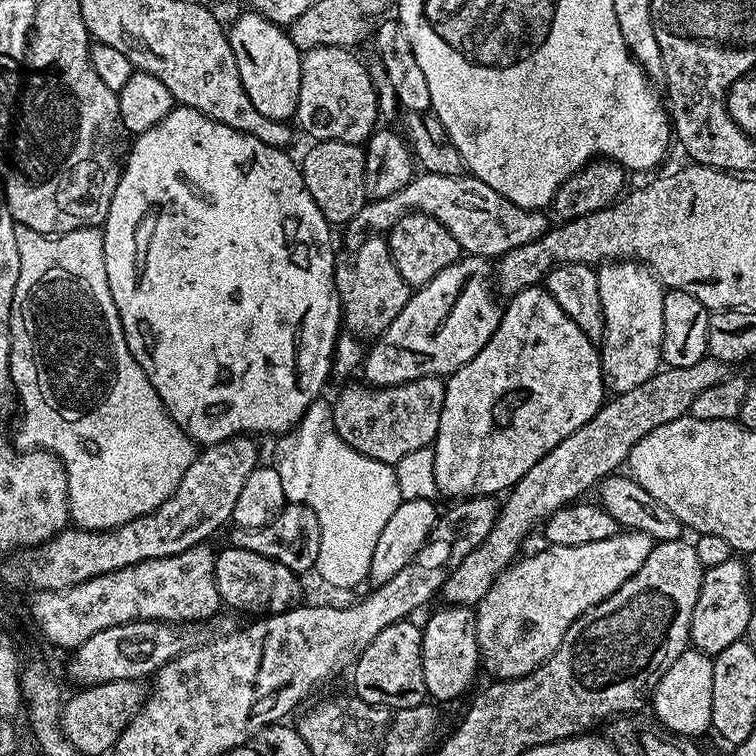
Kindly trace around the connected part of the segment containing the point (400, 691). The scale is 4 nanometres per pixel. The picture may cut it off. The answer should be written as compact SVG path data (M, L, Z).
M405 618L386 626L356 657L352 684L356 687L354 695L362 702L383 708L413 708L425 703L428 691L422 678L422 628L412 622Z

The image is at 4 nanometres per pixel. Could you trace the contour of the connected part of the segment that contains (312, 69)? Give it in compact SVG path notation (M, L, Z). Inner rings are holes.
M322 46L318 49L311 49L300 57L302 82L294 120L295 123L300 123L300 128L306 135L313 136L311 138L313 141L337 140L363 145L378 127L376 90L372 85L371 74L365 62L363 64L354 53L356 52L347 48Z

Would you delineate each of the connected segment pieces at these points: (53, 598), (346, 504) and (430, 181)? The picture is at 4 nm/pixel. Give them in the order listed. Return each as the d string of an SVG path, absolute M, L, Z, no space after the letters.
M208 546L191 548L177 556L138 562L122 570L84 580L83 583L75 584L73 588L64 588L61 592L36 592L32 616L40 623L41 634L50 643L57 644L60 648L68 648L67 650L75 650L82 642L86 642L86 638L98 634L98 630L106 630L110 626L118 626L131 620L164 620L168 624L208 622L222 608L218 586L214 582L215 565L216 552L208 549Z
M324 398L314 400L306 410L306 414L302 414L302 418L297 422L296 426L290 429L289 432L283 433L277 440L280 441L276 444L274 466L278 470L278 478L282 478L282 490L284 491L285 501L289 504L309 504L314 510L314 514L318 514L318 526L322 526L322 546L318 546L318 562L314 569L315 575L320 575L332 588L356 588L360 583L365 583L370 574L370 558L374 558L374 550L378 546L378 538L386 526L386 521L394 518L394 510L400 508L401 498L395 467L386 462L378 462L366 454L358 454L358 450L351 448L338 434L338 430L334 426L331 403Z
M421 171L413 175L412 181L398 194L390 194L390 198L368 200L358 210L358 214L348 221L347 231L359 234L384 234L400 221L408 212L421 212L433 216L458 242L458 246L467 255L499 258L505 256L523 244L537 240L550 227L550 221L543 216L543 211L532 206L510 202L498 190L490 190L486 182L477 176L461 174L434 174Z

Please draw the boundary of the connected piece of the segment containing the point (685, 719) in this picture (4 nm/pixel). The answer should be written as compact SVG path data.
M687 647L678 658L674 658L674 666L662 674L658 686L650 697L650 712L663 728L676 732L679 736L700 738L712 727L712 703L714 702L714 666L713 657L699 652L694 647Z

